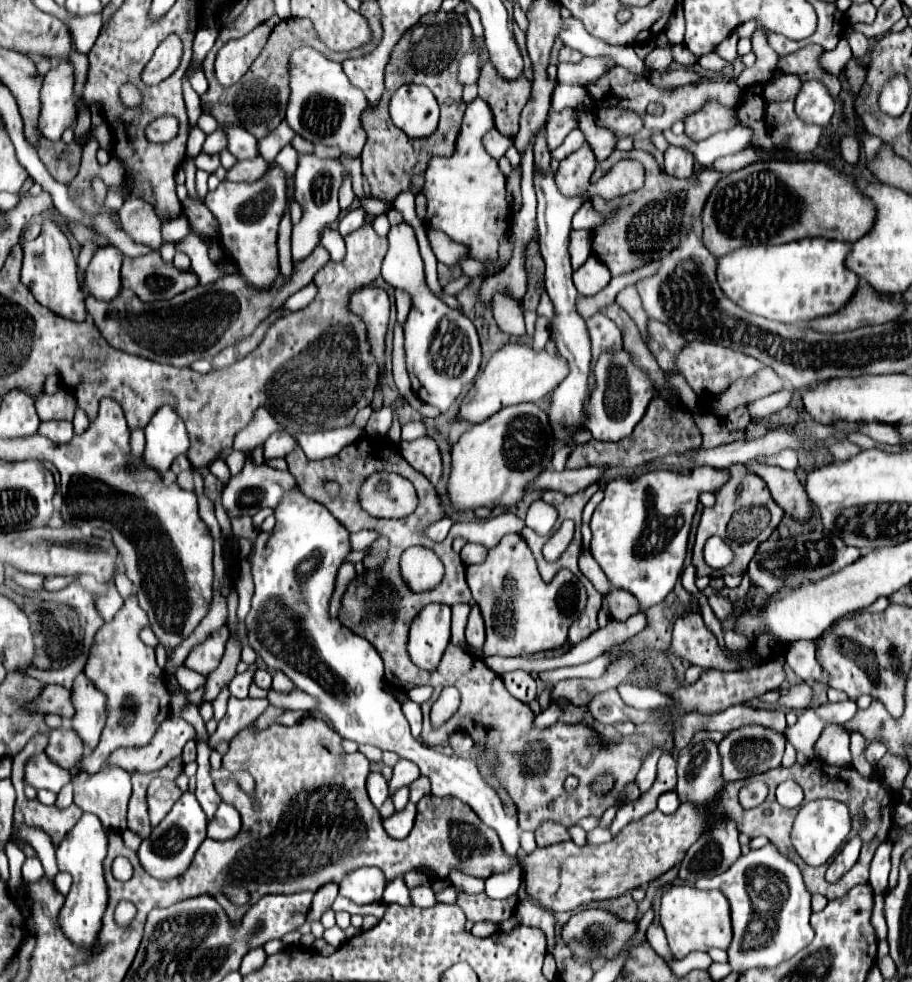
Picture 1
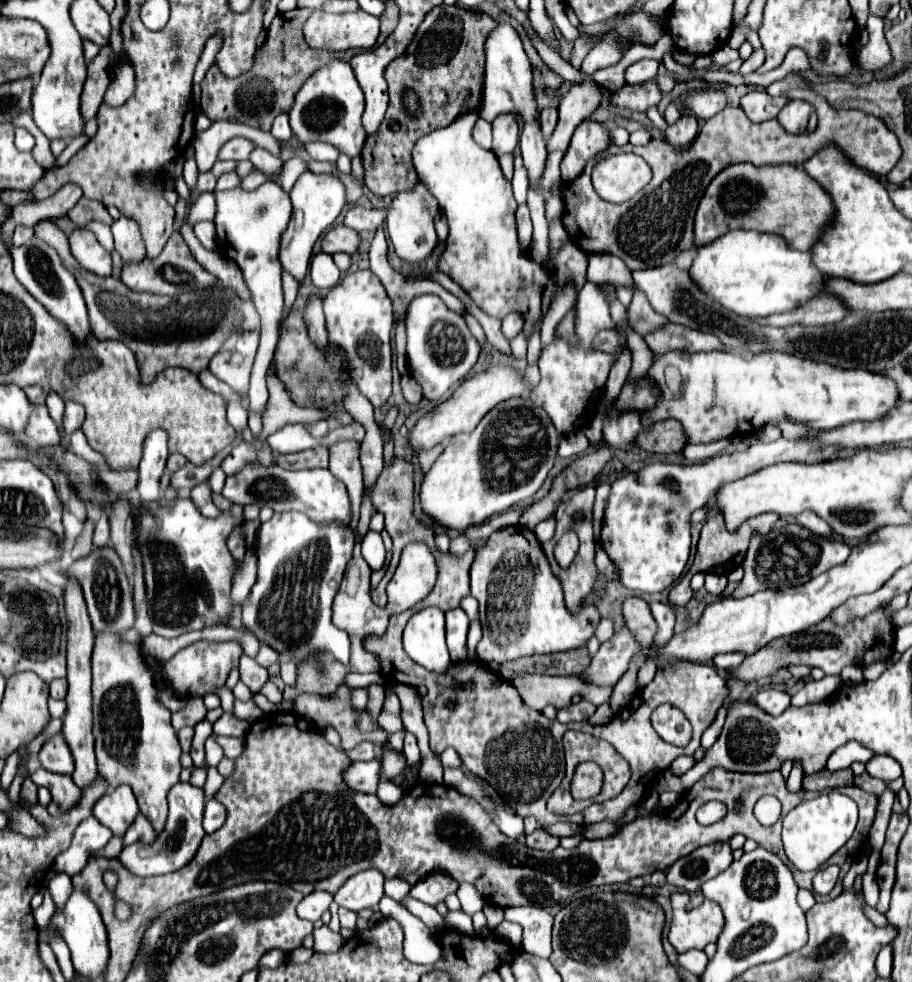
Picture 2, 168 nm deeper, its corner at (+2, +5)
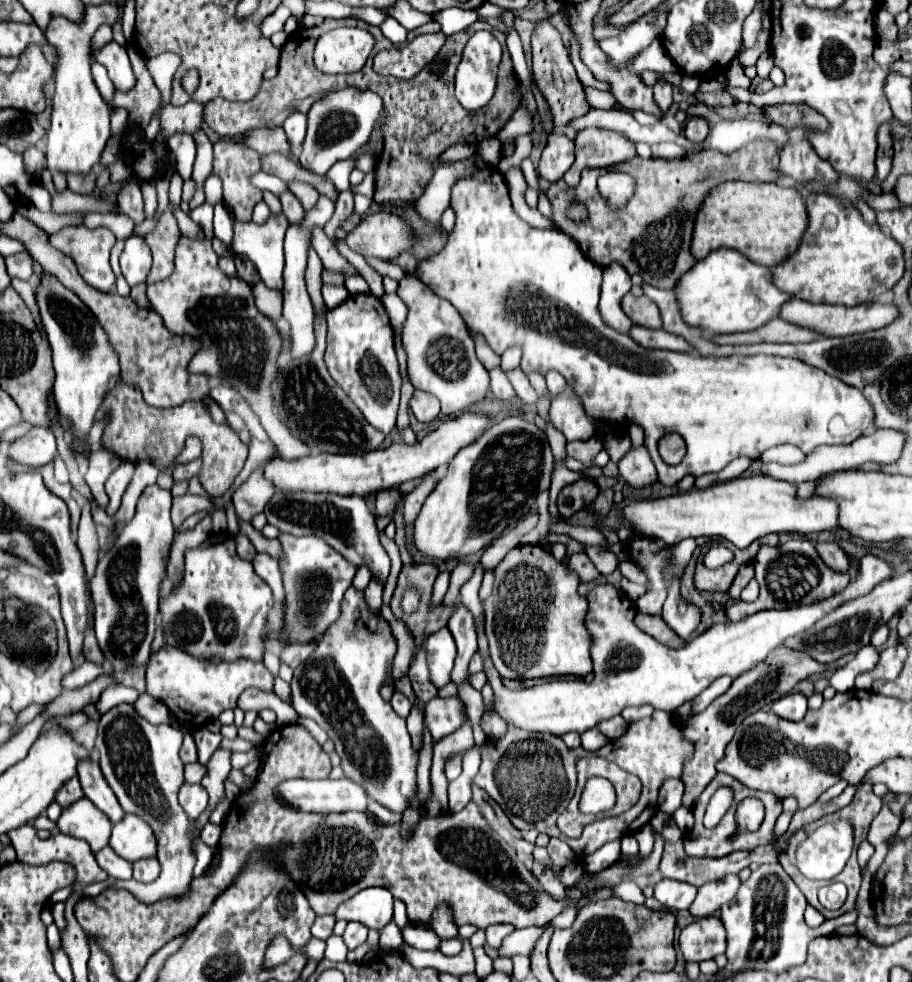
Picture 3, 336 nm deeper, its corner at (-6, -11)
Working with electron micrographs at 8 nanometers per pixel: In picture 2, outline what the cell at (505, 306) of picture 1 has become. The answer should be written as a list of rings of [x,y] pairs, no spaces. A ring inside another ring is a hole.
[[[519,332],[515,338],[511,338],[509,344],[511,344],[511,352],[515,354],[517,360],[521,360],[521,358],[527,356],[527,340],[525,340],[523,332]]]

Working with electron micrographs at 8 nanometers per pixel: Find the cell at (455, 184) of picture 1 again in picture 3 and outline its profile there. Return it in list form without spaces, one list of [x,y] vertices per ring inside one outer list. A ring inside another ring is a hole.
[[[481,168],[465,174],[453,186],[451,208],[457,214],[455,228],[439,254],[417,264],[417,278],[437,296],[449,300],[469,330],[481,334],[495,354],[501,356],[509,346],[521,346],[521,370],[525,374],[539,372],[545,376],[549,370],[555,370],[565,380],[577,384],[585,412],[595,420],[605,420],[619,430],[629,428],[629,424],[641,426],[661,484],[675,486],[685,474],[715,474],[737,456],[747,456],[751,462],[757,462],[767,448],[779,444],[793,444],[805,454],[823,444],[849,444],[873,426],[873,408],[857,388],[797,358],[765,354],[701,358],[685,352],[647,350],[627,334],[613,332],[599,314],[601,266],[585,258],[577,242],[561,230],[535,230],[525,224],[511,206],[509,188],[501,172]],[[669,432],[681,434],[687,442],[687,456],[677,466],[665,464],[657,452],[657,442]]]

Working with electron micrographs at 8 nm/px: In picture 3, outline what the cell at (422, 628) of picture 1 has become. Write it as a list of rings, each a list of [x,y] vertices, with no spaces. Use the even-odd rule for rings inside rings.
[[[441,628],[435,634],[429,634],[427,640],[427,664],[431,670],[431,680],[437,688],[449,682],[449,674],[453,670],[453,662],[457,656],[455,640],[449,628]]]

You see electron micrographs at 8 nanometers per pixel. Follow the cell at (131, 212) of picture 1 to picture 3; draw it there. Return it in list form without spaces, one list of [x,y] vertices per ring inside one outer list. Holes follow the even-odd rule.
[[[131,234],[125,240],[125,250],[121,254],[121,270],[129,286],[147,280],[147,274],[151,270],[151,250],[145,244],[143,236]]]

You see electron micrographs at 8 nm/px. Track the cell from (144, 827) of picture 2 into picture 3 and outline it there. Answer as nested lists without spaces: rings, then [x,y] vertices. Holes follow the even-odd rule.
[[[139,860],[133,864],[133,878],[137,882],[153,882],[159,876],[157,860]]]

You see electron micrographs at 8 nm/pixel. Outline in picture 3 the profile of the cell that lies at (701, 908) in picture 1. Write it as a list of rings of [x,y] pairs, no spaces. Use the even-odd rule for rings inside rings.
[[[701,918],[681,930],[679,946],[685,960],[703,962],[725,952],[725,928],[719,918]]]

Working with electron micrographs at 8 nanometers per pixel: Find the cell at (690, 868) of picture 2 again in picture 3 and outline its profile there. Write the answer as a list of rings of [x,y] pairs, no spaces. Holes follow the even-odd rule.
[[[727,876],[719,882],[709,882],[699,888],[695,902],[691,904],[689,912],[697,918],[705,918],[715,914],[723,904],[731,904],[733,896],[737,894],[741,882],[737,876]]]

